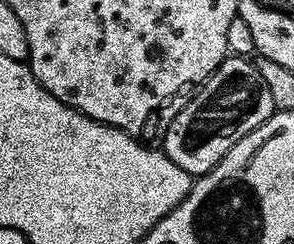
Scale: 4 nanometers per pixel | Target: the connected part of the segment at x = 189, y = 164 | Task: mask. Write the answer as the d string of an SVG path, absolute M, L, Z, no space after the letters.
M230 55L200 85L197 92L179 111L179 115L171 119L171 127L167 127L163 138L163 152L169 156L171 163L179 163L179 167L183 167L183 171L187 171L190 175L210 173L223 159L223 155L227 155L227 151L231 151L231 147L239 143L239 139L251 135L251 131L259 128L267 118L273 116L274 112L271 91L267 91L267 83L263 83L263 75L259 75L256 64L245 57Z

